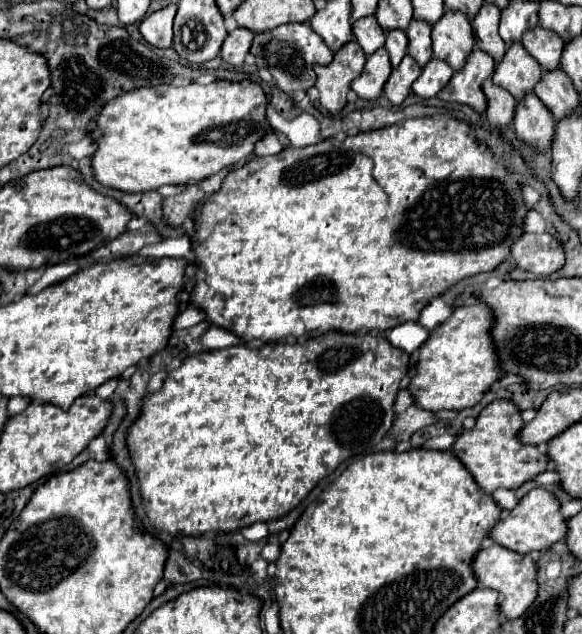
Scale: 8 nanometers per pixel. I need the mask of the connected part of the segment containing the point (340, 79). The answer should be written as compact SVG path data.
M349 41L347 47L341 47L331 65L315 67L317 81L315 87L321 93L321 105L331 113L337 115L347 105L347 93L351 89L351 81L363 73L365 53L361 51L359 43Z

